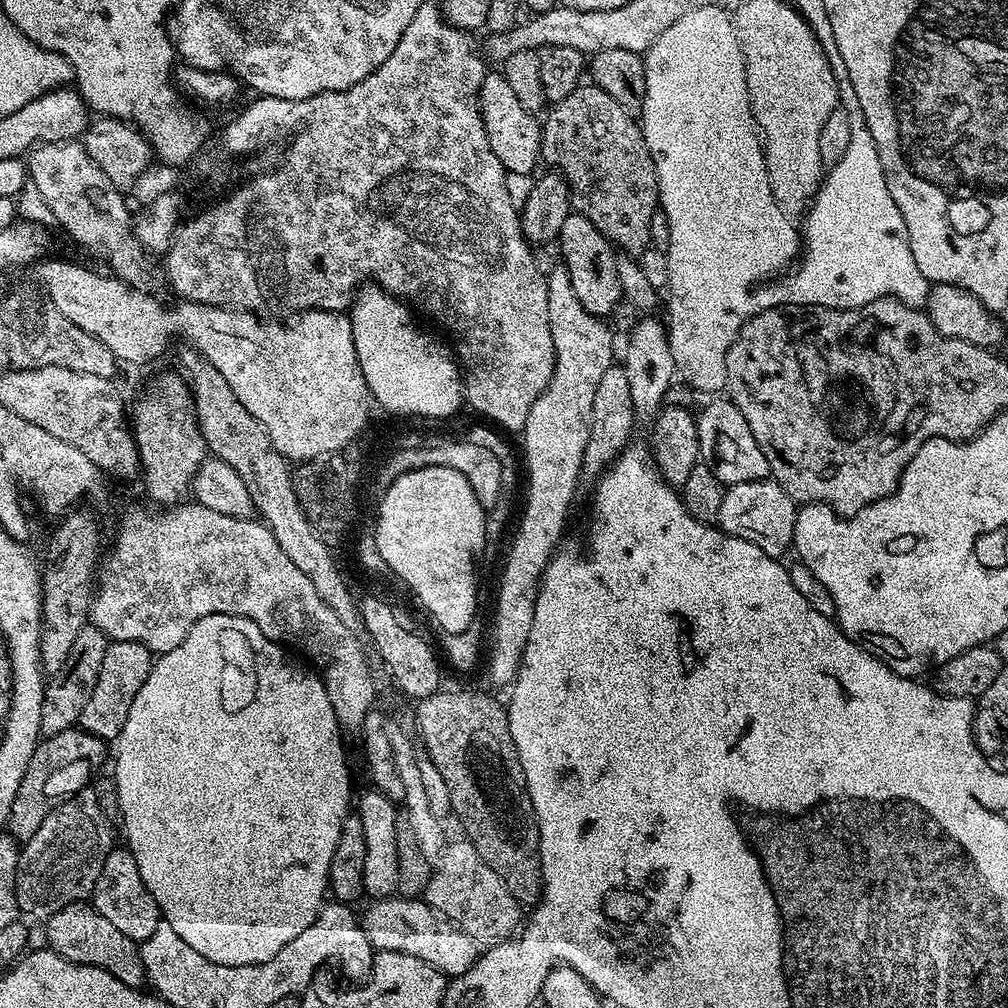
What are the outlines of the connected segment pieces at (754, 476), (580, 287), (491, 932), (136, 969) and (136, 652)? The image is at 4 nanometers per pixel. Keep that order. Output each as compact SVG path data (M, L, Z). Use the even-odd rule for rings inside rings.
M727 398L709 400L712 401L696 416L701 461L708 464L724 486L769 479L766 454L762 454L762 446L758 446L758 441L754 439L750 422L742 418L742 410L738 410L738 406L734 406L734 402Z
M575 210L562 222L558 245L562 262L570 270L570 280L576 287L578 298L591 312L601 318L608 315L622 304L622 264L616 261L617 249L605 237L589 218Z
M453 839L439 856L440 864L438 860L422 897L424 903L481 945L491 946L509 939L521 927L522 906L512 897L502 878L482 862L470 840Z
M81 902L62 906L52 916L48 917L43 925L44 932L48 935L47 947L75 964L85 964L106 970L131 988L143 989L146 984L142 958L137 941L126 938L122 930L118 930L91 903Z
M111 641L102 658L102 670L98 670L98 682L94 682L94 691L82 709L79 727L99 740L115 741L122 726L126 726L126 714L130 714L130 706L134 706L134 698L142 690L142 682L146 682L153 663L154 653L142 642Z

